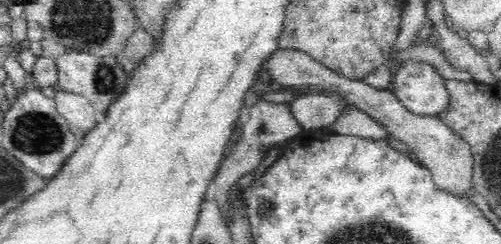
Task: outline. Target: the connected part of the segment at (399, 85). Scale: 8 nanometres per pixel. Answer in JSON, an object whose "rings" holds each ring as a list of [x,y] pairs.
{"rings":[[[407,60],[395,71],[392,95],[405,110],[418,116],[438,117],[450,108],[446,79],[432,64]]]}

